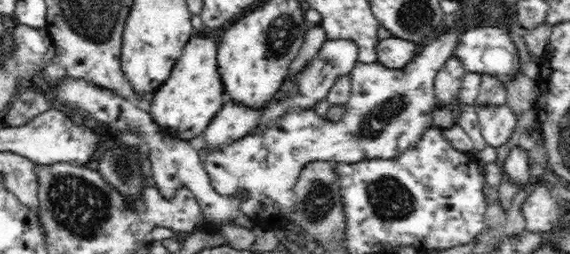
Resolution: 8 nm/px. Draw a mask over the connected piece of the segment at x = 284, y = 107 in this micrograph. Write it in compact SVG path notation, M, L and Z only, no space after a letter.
M327 38L322 42L320 50L316 56L309 60L305 68L296 77L295 84L288 96L283 100L270 104L264 108L259 115L258 123L250 130L248 136L256 136L256 134L264 134L264 131L274 125L277 125L280 120L284 120L284 116L288 116L290 112L304 112L308 110L315 110L315 108L327 99L328 94L332 90L332 86L340 80L340 76L348 76L358 61L358 47L352 40L333 40Z

